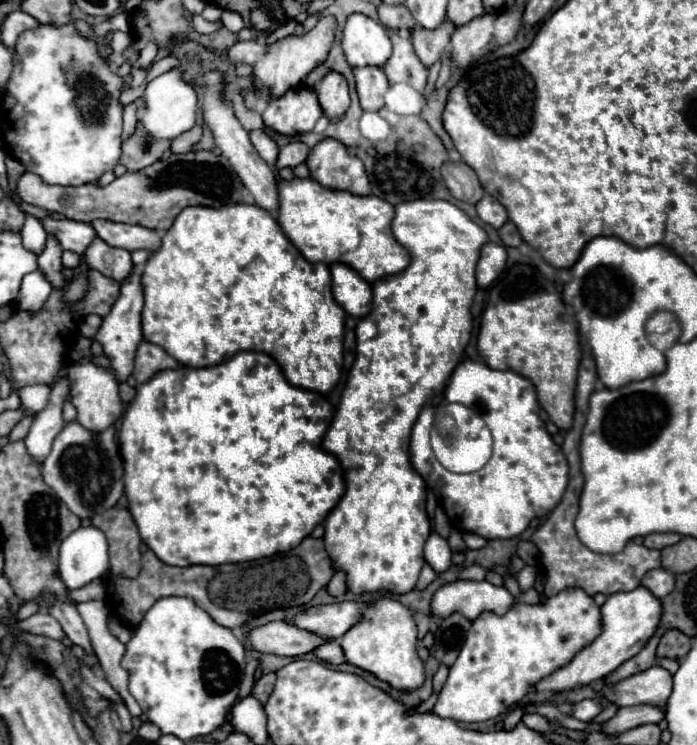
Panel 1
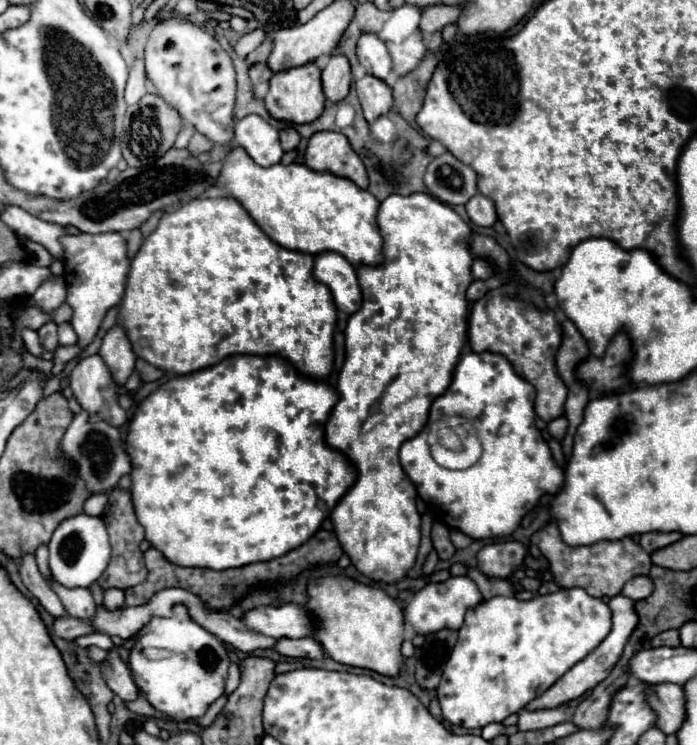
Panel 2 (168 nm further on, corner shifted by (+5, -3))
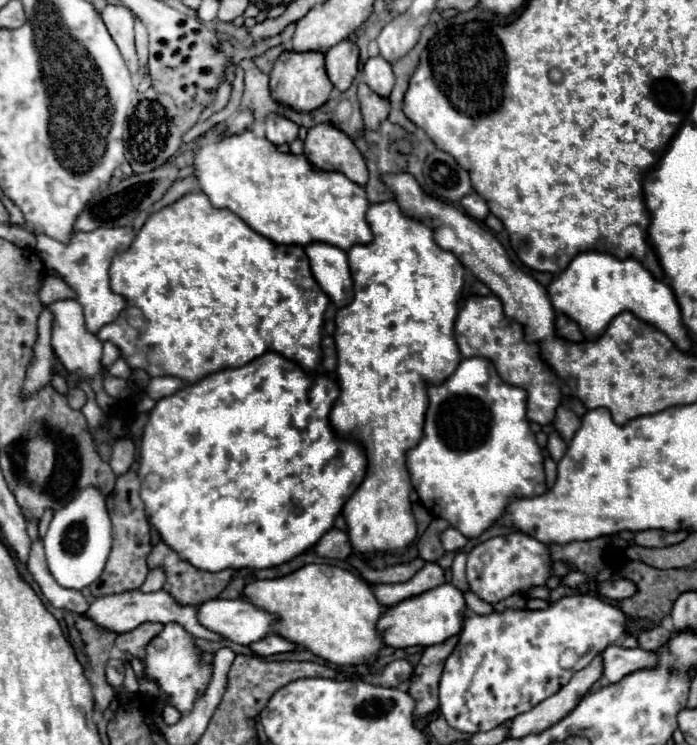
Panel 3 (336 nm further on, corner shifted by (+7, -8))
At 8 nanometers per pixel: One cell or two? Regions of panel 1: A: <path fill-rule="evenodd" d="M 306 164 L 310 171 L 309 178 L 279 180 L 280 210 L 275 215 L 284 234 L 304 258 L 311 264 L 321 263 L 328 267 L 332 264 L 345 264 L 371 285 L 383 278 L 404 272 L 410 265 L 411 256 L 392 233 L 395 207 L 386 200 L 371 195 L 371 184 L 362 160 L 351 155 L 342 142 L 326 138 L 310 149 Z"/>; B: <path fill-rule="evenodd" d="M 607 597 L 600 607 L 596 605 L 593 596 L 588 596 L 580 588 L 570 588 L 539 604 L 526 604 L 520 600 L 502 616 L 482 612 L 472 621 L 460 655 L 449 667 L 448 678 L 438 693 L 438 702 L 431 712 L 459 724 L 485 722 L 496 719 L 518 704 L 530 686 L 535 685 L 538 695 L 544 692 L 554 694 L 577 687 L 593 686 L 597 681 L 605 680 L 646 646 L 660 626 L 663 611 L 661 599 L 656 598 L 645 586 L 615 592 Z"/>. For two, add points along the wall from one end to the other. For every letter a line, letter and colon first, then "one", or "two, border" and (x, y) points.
A: two, border (309, 178), (314, 179), (327, 189), (349, 191), (360, 196), (371, 195)
B: two, border (601, 607), (599, 633), (565, 664), (549, 672), (534, 684)

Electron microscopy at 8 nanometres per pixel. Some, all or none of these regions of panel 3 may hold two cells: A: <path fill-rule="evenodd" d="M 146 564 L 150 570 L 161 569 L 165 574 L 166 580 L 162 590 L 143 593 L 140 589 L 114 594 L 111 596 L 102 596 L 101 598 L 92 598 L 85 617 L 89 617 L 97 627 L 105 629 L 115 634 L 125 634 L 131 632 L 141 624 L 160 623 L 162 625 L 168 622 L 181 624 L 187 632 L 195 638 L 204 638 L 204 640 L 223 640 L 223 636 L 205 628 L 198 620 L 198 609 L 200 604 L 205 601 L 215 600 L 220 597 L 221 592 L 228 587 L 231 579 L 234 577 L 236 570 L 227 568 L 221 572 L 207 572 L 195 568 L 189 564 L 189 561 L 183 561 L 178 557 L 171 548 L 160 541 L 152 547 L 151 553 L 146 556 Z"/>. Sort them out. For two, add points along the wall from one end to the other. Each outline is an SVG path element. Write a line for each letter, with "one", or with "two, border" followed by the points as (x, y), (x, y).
A: two, border (162, 590), (167, 591), (180, 603), (195, 603), (198, 605)

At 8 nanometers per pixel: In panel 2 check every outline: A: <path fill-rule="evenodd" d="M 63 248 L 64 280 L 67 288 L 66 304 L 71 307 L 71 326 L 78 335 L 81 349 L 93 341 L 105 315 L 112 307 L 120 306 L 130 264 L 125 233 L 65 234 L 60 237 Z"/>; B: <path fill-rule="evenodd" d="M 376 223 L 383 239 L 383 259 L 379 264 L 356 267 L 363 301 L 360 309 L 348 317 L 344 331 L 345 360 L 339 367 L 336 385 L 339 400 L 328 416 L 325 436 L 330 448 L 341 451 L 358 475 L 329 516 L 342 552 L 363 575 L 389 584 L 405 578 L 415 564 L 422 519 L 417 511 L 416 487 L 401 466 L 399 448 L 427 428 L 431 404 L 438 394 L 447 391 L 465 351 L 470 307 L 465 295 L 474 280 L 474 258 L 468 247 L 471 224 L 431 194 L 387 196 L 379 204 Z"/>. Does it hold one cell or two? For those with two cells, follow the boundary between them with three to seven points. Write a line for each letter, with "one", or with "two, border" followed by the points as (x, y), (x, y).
A: one
B: one

